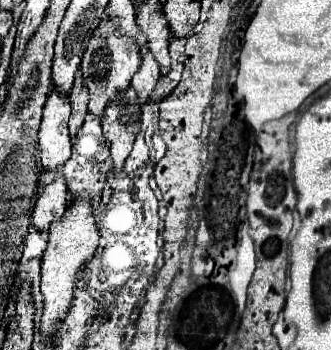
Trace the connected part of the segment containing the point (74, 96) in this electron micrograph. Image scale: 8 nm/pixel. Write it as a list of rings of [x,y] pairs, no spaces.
[[[78,70],[78,76],[74,80],[74,86],[68,94],[68,100],[72,104],[72,116],[70,116],[70,136],[74,138],[76,132],[82,128],[84,116],[86,116],[86,104],[88,104],[88,96],[86,96],[86,86],[82,80],[82,74]]]

